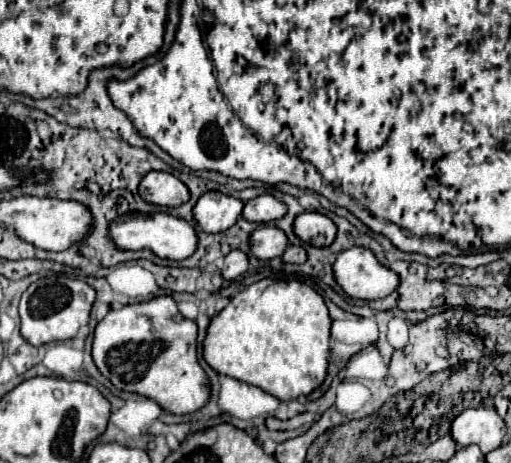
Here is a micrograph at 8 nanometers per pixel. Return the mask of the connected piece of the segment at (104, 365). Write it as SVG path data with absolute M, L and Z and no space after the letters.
M160 295L160 297L154 297L152 301L126 305L118 311L110 309L108 315L96 325L92 357L98 371L106 379L110 379L116 389L148 397L156 401L168 413L186 415L186 413L194 413L202 409L210 397L210 379L204 373L204 369L198 365L196 337L198 337L196 323L190 319L184 319L178 313L176 301L170 295Z

